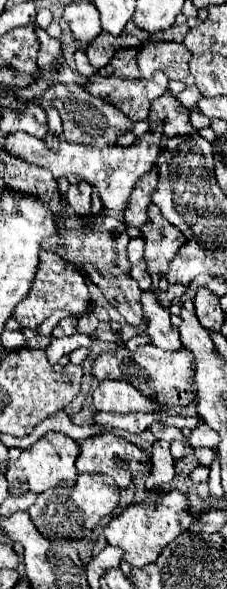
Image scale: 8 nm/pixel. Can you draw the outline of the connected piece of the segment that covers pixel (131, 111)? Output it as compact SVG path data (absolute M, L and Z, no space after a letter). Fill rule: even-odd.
M157 72L151 80L145 78L123 80L117 76L95 74L91 76L91 84L85 86L85 90L91 90L91 94L107 98L129 118L139 122L139 120L147 120L151 102L161 94L165 94L167 78L161 72Z

